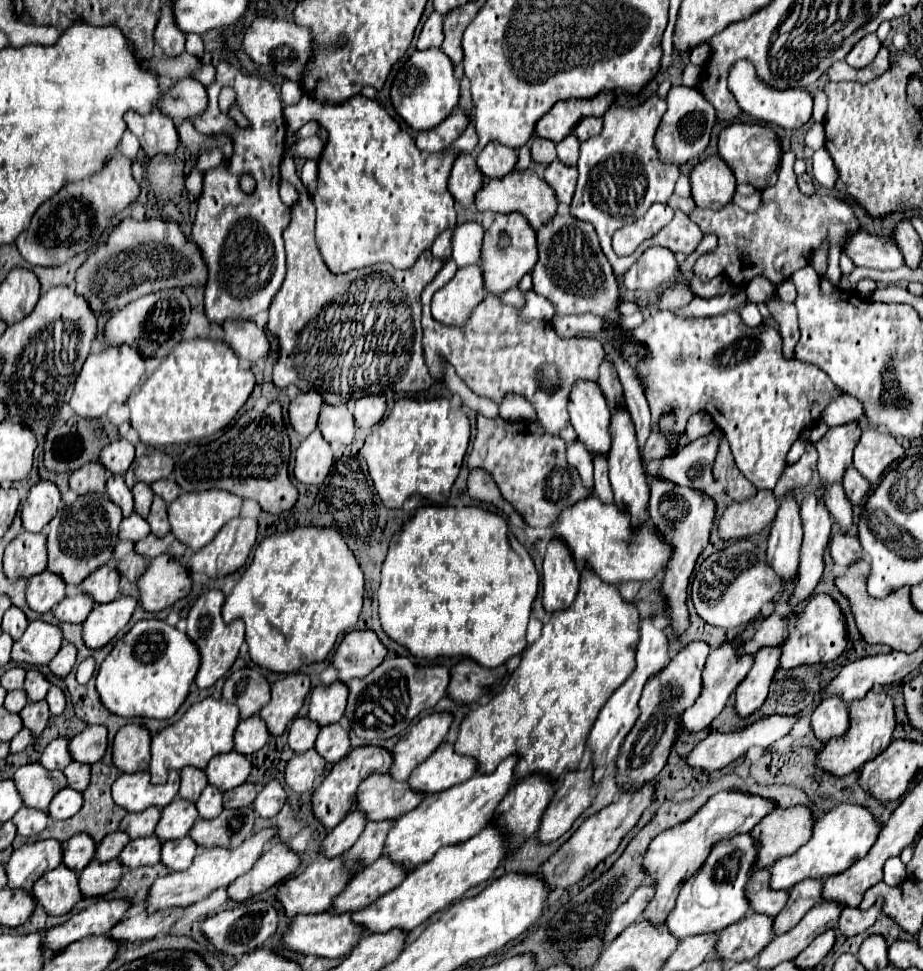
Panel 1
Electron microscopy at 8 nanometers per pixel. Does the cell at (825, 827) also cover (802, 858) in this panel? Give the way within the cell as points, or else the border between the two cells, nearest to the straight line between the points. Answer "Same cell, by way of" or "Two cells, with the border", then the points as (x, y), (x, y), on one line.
Same cell, by way of (818, 847)

